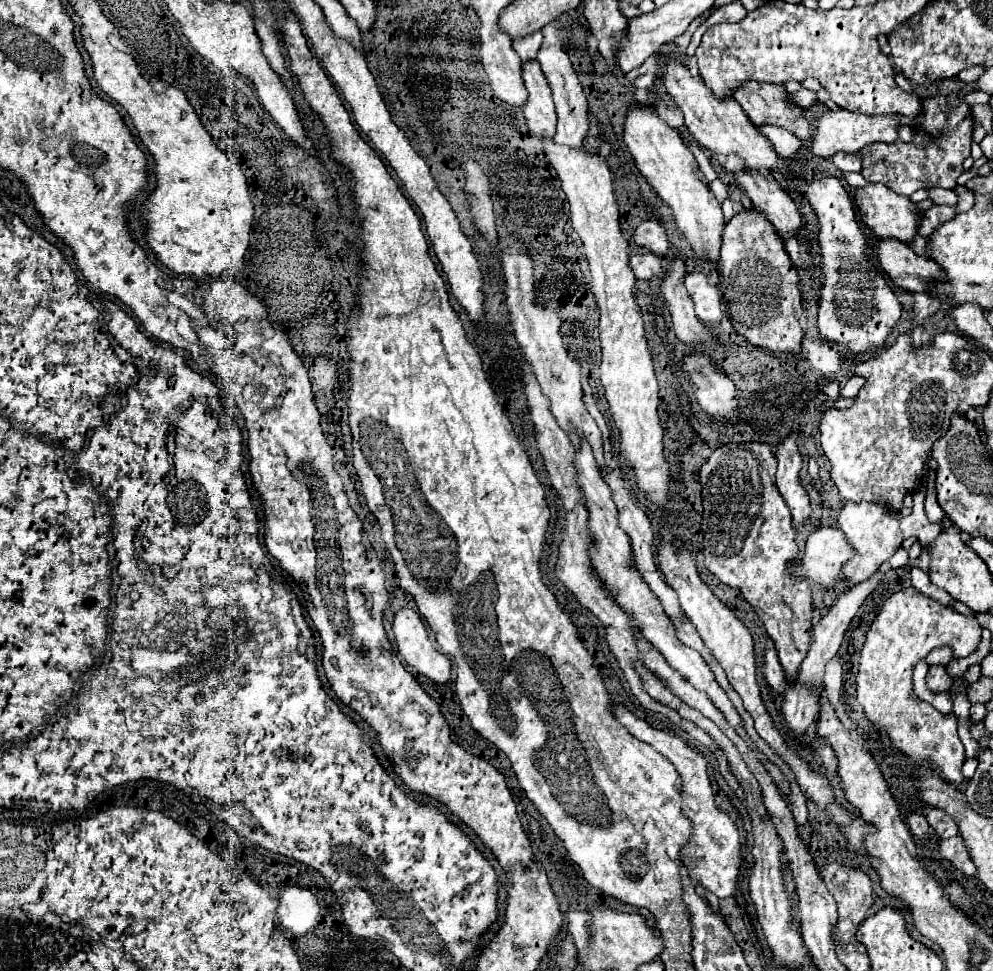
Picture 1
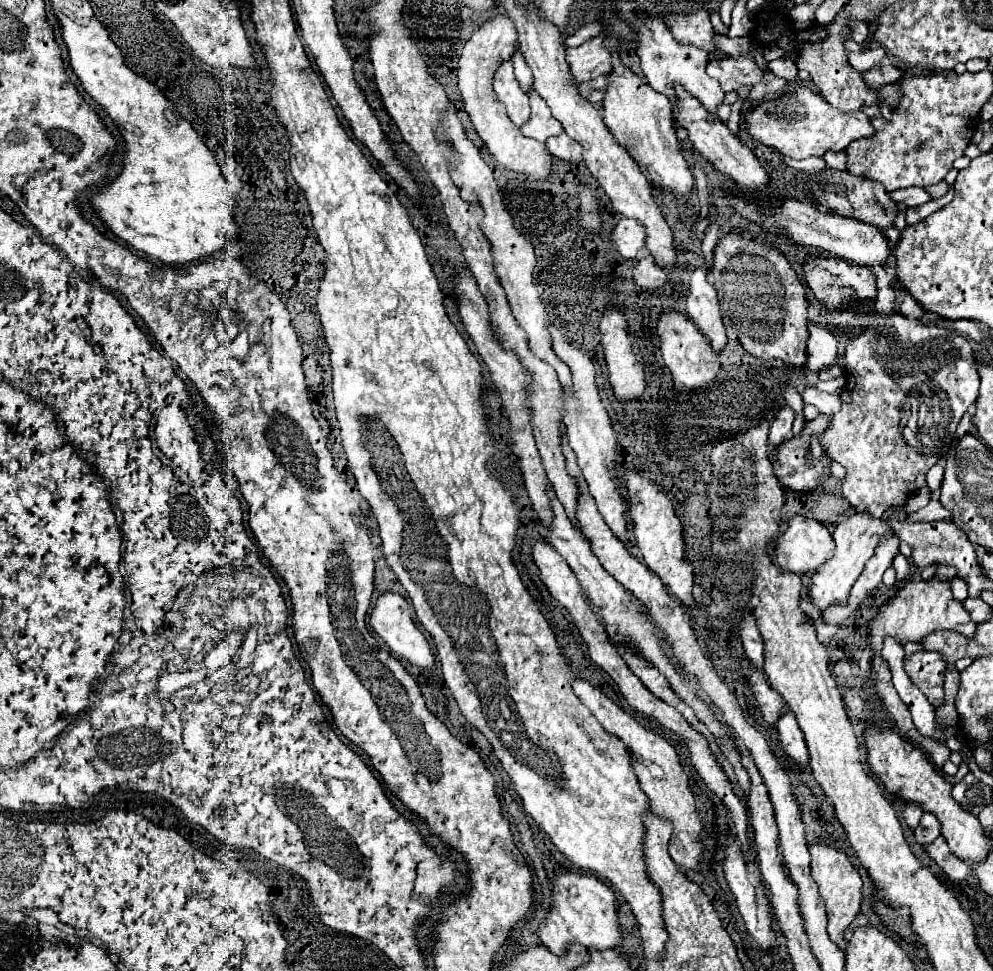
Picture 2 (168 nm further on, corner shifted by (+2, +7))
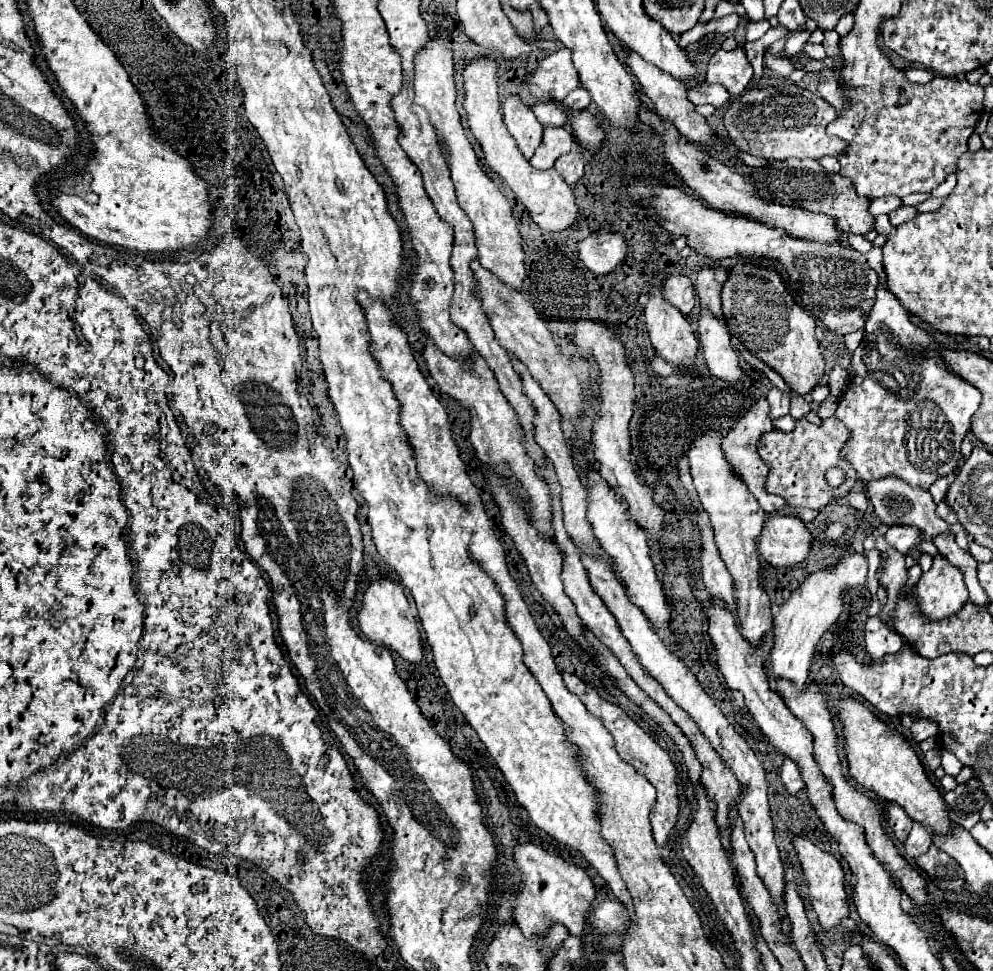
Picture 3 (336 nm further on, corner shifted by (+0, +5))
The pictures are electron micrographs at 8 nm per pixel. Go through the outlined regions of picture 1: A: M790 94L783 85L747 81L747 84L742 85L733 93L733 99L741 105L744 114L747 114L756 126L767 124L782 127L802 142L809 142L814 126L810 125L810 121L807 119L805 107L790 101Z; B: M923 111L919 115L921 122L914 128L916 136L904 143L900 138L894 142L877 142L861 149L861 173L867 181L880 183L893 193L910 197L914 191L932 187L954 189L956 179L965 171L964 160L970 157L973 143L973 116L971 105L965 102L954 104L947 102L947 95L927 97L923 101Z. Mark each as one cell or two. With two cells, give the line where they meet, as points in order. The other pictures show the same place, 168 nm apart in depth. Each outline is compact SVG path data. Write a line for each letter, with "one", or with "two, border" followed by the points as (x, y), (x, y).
A: one
B: one

